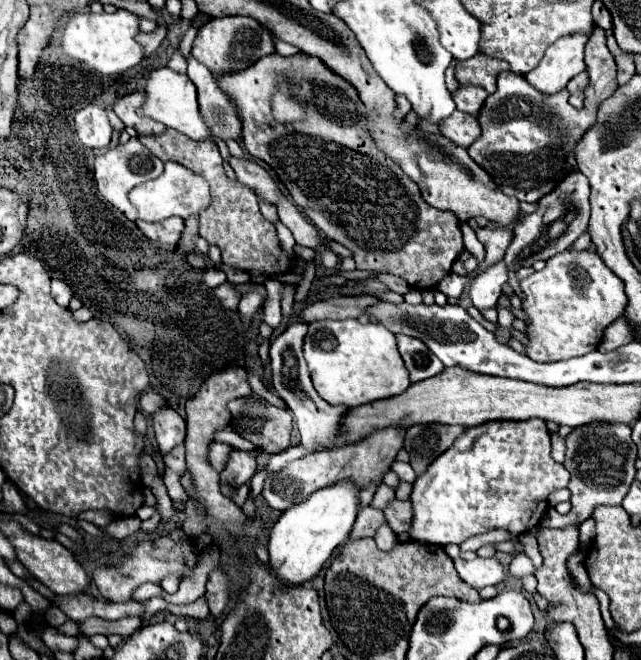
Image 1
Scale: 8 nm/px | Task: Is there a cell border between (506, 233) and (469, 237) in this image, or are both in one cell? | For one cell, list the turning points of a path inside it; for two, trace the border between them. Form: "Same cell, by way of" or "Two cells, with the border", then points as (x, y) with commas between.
Two cells, with the border (475, 230), (478, 240), (486, 248), (484, 262), (478, 264)

